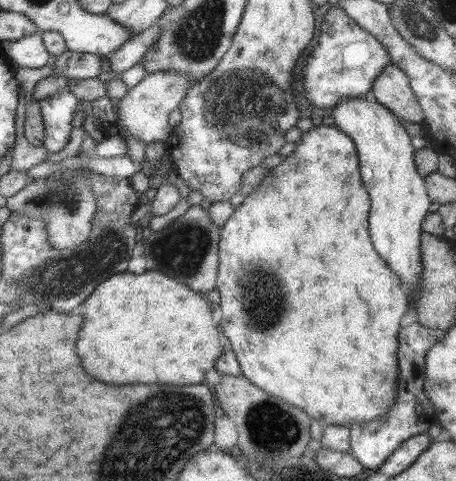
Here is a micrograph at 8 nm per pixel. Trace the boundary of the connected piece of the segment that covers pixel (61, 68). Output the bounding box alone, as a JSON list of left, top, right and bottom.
[52,48,101,80]

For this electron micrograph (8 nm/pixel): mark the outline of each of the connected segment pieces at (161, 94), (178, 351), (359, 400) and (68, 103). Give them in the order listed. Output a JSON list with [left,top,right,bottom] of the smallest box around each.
[[115,71,189,144],[75,271,222,384],[214,124,409,426],[36,89,78,154]]

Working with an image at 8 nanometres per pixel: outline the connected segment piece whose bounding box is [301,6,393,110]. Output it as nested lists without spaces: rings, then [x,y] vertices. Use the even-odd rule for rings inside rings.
[[[341,7],[328,8],[320,23],[318,42],[305,58],[305,66],[301,70],[303,96],[309,104],[321,110],[330,109],[345,97],[365,97],[377,74],[389,63],[393,64],[388,52]]]

